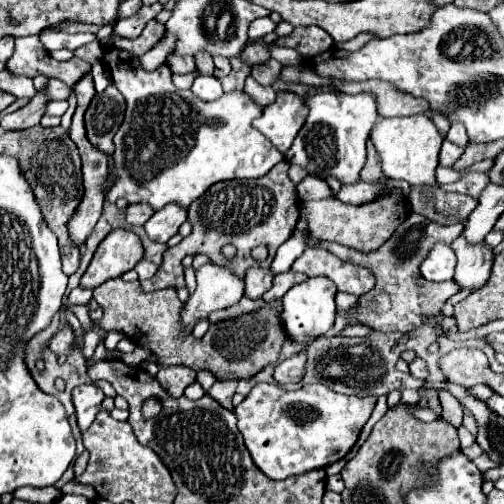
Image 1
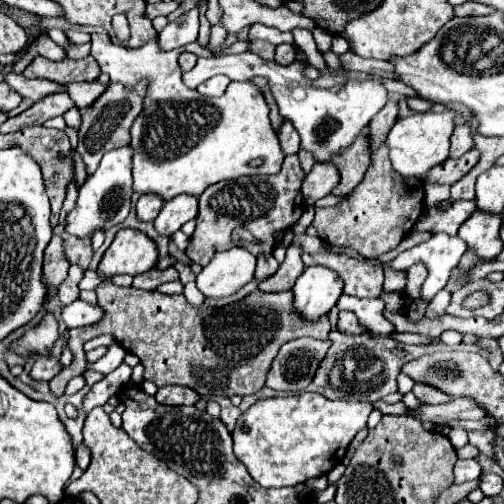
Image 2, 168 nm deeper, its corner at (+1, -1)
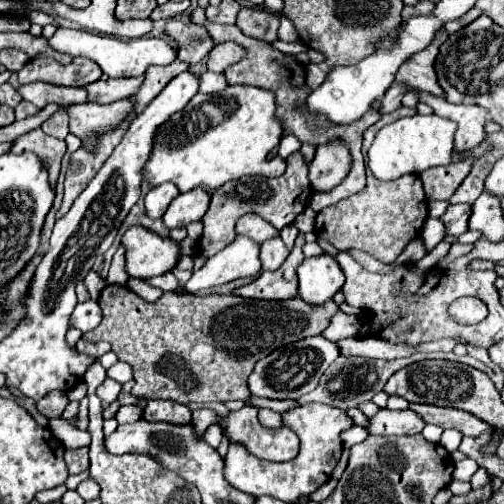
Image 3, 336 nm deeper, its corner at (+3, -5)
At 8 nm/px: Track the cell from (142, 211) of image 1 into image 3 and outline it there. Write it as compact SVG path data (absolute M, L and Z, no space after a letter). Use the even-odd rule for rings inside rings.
M161 183L157 187L153 187L147 195L145 195L145 209L147 215L157 219L163 217L163 213L167 211L169 203L179 195L179 189L173 183Z

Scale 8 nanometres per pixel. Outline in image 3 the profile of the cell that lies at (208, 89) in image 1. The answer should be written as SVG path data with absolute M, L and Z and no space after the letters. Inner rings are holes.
M205 71L199 77L199 91L201 93L217 93L217 91L223 91L225 87L227 87L227 81L225 81L225 75L223 73Z

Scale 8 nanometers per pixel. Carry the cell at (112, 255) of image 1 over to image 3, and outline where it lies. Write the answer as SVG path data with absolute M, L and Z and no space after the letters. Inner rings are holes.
M141 225L125 231L121 243L127 249L127 273L137 279L151 279L171 271L181 259L181 247L171 237L161 237Z

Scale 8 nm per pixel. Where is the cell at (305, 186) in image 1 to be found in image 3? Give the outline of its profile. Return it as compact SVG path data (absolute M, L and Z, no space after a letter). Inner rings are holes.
M331 139L317 147L315 159L309 165L309 179L315 191L331 191L351 171L351 153L343 141Z

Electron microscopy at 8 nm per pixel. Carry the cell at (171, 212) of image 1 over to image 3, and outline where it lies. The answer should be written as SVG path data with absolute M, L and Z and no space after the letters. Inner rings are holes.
M199 185L199 187L191 189L191 191L187 191L187 193L179 193L171 201L169 209L165 211L163 221L165 221L165 225L169 229L185 227L185 225L189 225L193 221L203 219L209 203L211 203L211 193L203 185Z

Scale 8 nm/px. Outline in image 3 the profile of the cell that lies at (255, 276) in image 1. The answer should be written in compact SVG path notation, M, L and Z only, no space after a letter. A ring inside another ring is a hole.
M273 237L269 241L265 241L261 245L261 263L263 263L263 271L273 271L277 267L281 267L281 263L285 261L285 257L289 255L289 249L285 247L281 237Z

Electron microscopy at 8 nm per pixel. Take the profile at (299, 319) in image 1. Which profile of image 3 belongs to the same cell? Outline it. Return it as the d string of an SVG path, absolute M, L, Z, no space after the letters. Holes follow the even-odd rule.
M329 253L303 259L303 263L297 269L297 275L299 297L313 305L321 305L327 299L331 299L345 283L345 275L339 263Z

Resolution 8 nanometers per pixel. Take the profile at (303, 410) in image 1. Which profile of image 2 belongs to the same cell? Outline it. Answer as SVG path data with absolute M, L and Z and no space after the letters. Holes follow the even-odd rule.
M305 391L301 395L289 395L289 397L259 399L241 415L241 419L235 425L233 451L239 457L239 461L245 463L249 475L261 487L291 487L311 477L329 473L345 457L345 451L353 441L353 437L361 429L367 429L367 419L371 411L373 411L371 403L331 401L313 391Z

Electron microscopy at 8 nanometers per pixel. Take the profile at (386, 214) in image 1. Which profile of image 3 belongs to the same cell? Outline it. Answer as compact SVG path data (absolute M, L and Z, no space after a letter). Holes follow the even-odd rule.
M399 107L387 115L383 115L378 122L370 126L363 135L361 153L364 157L367 187L347 199L341 199L339 203L323 209L315 219L315 233L327 239L335 249L347 251L347 249L361 249L369 253L371 257L379 259L381 263L393 263L399 253L405 249L405 245L415 239L423 223L427 219L427 197L423 193L423 185L419 175L403 175L397 179L397 187L393 187L393 181L381 183L379 179L373 179L373 174L368 167L368 149L375 139L377 132L391 121L397 121L401 117L411 117L417 113L416 108Z

